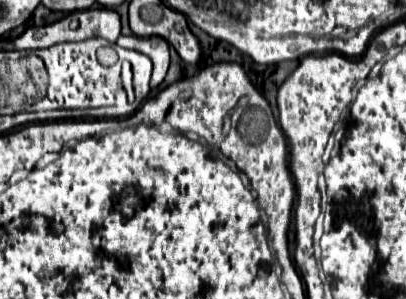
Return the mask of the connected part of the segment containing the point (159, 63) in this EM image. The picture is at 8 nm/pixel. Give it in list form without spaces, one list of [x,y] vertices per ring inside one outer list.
[[[119,36],[117,44],[123,48],[129,48],[129,50],[137,50],[151,58],[151,62],[153,62],[151,88],[157,88],[163,82],[167,68],[169,68],[169,44],[163,38],[159,38],[159,36],[151,36],[151,38]]]

